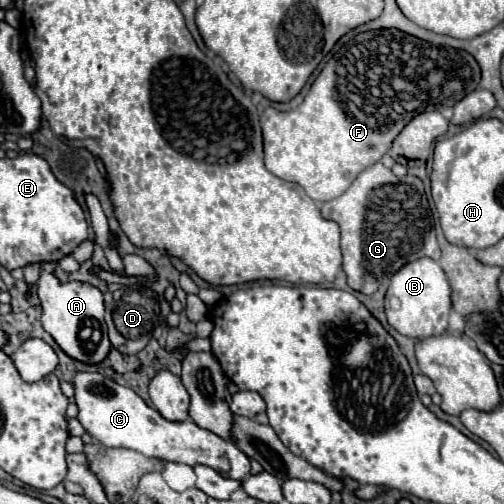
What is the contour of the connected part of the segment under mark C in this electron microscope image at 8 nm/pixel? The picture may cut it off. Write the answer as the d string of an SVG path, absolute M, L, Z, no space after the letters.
M80 371L76 373L74 381L74 399L78 405L78 421L82 423L82 427L94 437L98 439L102 445L106 447L126 447L126 449L134 449L140 451L146 457L156 457L162 461L174 461L174 463L186 463L190 467L196 465L208 465L214 471L218 471L222 477L228 479L242 479L244 475L250 473L250 459L232 443L226 441L202 427L198 427L194 421L182 421L182 423L174 423L164 419L156 409L152 409L150 405L146 405L132 389L118 385L116 381L112 381L110 377L104 377L102 373L90 373L90 371Z

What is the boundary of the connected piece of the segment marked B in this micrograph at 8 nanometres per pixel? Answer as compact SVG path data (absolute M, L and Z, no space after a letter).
M422 257L414 263L404 265L390 281L390 287L386 291L386 319L388 323L406 337L416 337L416 339L428 339L442 335L448 327L448 315L452 309L450 303L450 285L448 279L442 271L442 267L428 259Z

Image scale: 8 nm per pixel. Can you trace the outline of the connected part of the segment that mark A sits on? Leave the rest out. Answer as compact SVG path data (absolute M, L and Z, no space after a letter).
M44 263L38 279L42 325L70 357L96 365L108 355L112 347L104 323L104 295L98 287L90 283L80 283L80 281L60 283L54 275L54 267L56 267L54 263Z

